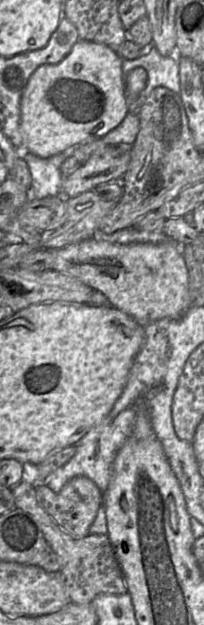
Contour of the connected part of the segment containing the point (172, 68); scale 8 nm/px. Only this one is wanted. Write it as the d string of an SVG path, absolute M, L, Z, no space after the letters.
M150 46L149 48L142 48L142 55L134 60L122 60L122 71L124 74L124 87L125 87L125 78L128 75L130 71L137 67L142 67L146 70L148 75L148 81L145 89L138 95L138 97L135 100L129 100L128 102L128 111L131 113L138 114L139 117L139 109L142 103L145 101L145 99L149 96L149 94L152 92L152 90L156 87L166 87L173 92L180 93L180 76L179 76L179 64L178 64L178 57L175 56L162 56L155 47Z

